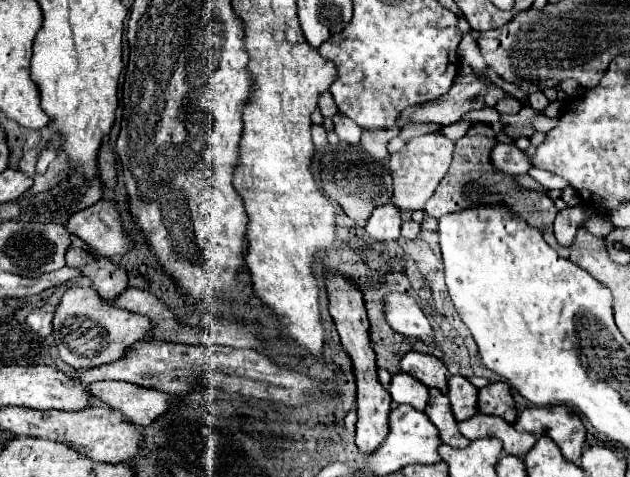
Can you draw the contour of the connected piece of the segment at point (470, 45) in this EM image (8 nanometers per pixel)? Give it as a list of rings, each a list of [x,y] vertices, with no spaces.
[[[471,31],[465,33],[463,39],[461,39],[461,43],[459,43],[459,57],[461,57],[461,61],[465,65],[469,65],[473,69],[475,75],[479,75],[479,77],[485,75],[485,67],[487,65],[483,61],[483,55],[481,55],[481,51],[477,47],[477,41],[473,39],[473,33]]]

